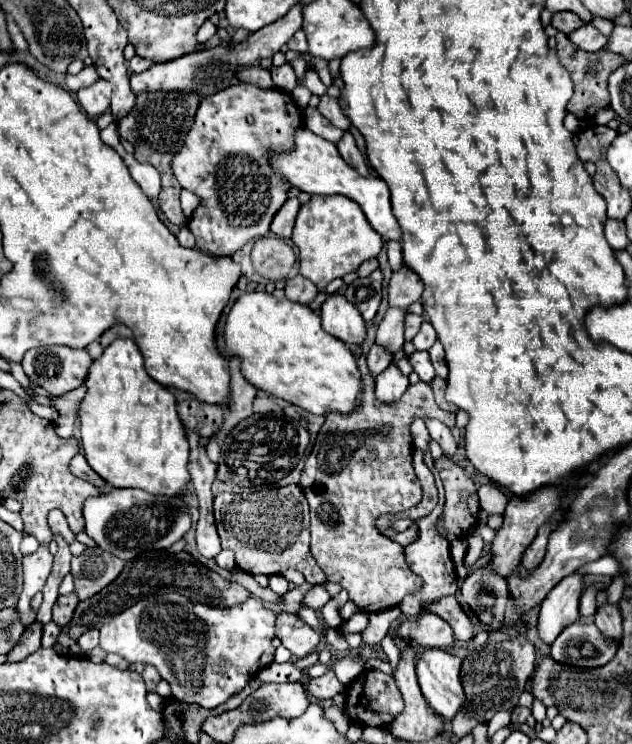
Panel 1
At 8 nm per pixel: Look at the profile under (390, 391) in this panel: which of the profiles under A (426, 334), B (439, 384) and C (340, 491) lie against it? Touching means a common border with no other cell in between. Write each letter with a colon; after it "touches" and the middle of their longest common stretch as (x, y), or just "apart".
A: apart
B: apart
C: touches (383, 400)

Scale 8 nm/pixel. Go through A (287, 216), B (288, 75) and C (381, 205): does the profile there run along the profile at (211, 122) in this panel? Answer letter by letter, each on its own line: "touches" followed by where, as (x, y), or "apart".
A: touches (274, 216)
B: touches (282, 89)
C: touches (280, 153)

